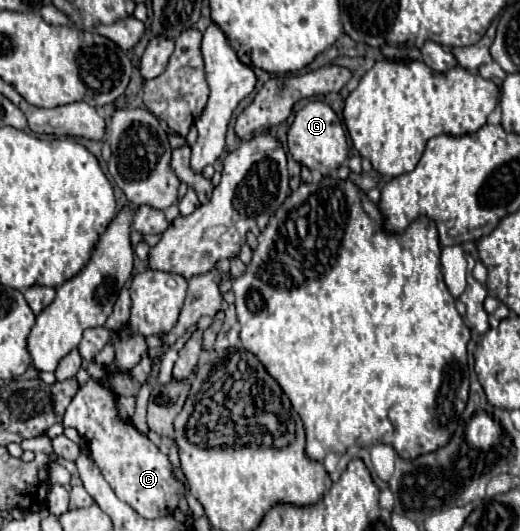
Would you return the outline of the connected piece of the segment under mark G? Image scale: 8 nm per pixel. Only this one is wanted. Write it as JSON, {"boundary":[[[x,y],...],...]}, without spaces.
{"boundary":[[[308,102],[302,110],[298,110],[288,130],[288,150],[296,162],[308,166],[310,170],[318,170],[322,176],[336,170],[348,158],[346,132],[336,112],[324,102]]]}

